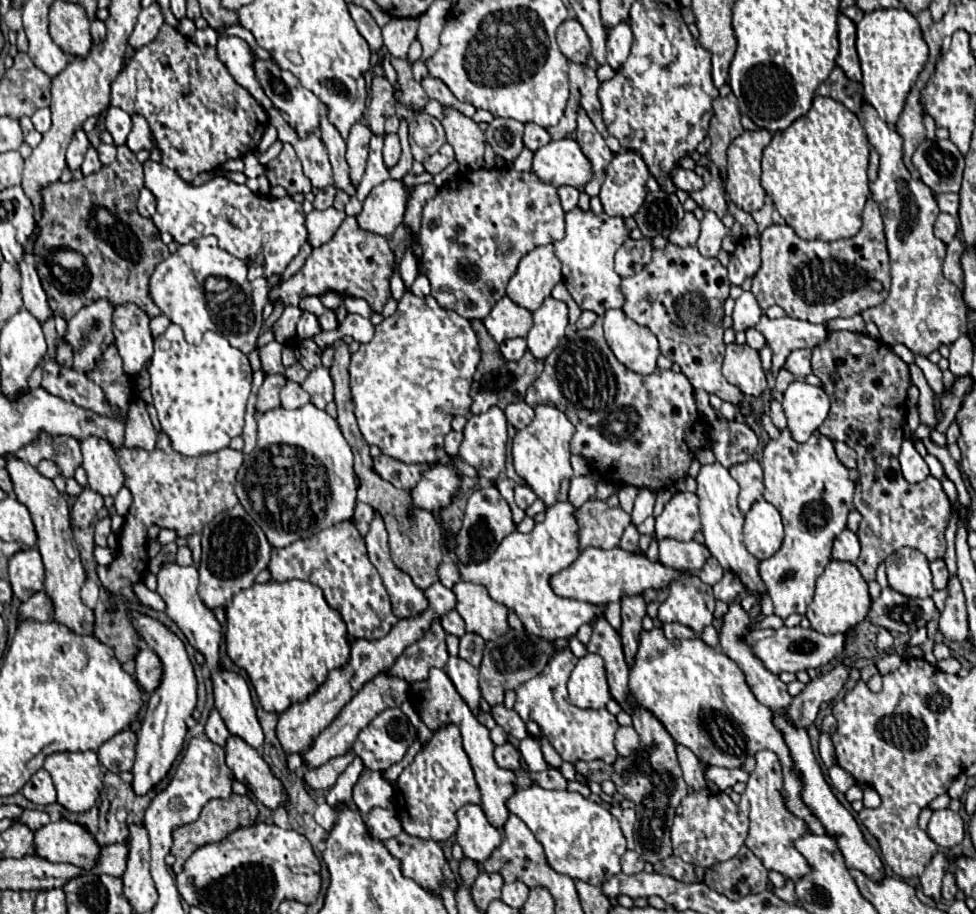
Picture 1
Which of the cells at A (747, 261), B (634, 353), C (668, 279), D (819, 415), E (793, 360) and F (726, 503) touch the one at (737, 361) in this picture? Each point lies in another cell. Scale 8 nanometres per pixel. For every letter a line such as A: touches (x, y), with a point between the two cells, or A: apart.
A: apart
B: apart
C: touches (725, 377)
D: apart
E: apart
F: apart

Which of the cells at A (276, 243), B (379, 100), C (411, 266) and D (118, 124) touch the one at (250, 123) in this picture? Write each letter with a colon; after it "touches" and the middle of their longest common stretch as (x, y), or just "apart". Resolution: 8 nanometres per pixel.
A: touches (175, 172)
B: apart
C: apart
D: touches (121, 108)

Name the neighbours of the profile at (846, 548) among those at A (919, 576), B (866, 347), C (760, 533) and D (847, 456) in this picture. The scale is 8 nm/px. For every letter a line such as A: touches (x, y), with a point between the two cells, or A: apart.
A: apart
B: touches (859, 546)
C: apart
D: apart

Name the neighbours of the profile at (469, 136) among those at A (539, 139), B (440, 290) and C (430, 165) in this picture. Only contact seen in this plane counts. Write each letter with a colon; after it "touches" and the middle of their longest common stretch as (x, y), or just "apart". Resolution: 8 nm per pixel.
A: apart
B: touches (477, 169)
C: touches (451, 148)

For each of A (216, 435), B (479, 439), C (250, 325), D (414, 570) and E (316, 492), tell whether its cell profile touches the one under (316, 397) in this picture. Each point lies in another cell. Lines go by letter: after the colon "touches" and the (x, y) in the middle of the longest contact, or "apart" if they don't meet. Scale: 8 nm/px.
A: apart
B: apart
C: apart
D: touches (332, 384)
E: touches (316, 406)

